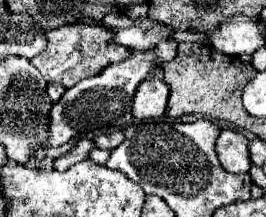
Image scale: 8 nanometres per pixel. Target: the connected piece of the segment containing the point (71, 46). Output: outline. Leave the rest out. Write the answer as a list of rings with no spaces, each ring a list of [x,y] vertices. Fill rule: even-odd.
[[[66,24],[46,32],[48,48],[30,62],[40,70],[48,84],[62,84],[70,88],[86,76],[96,76],[108,64],[128,58],[128,48],[112,42],[112,32],[102,24]]]

